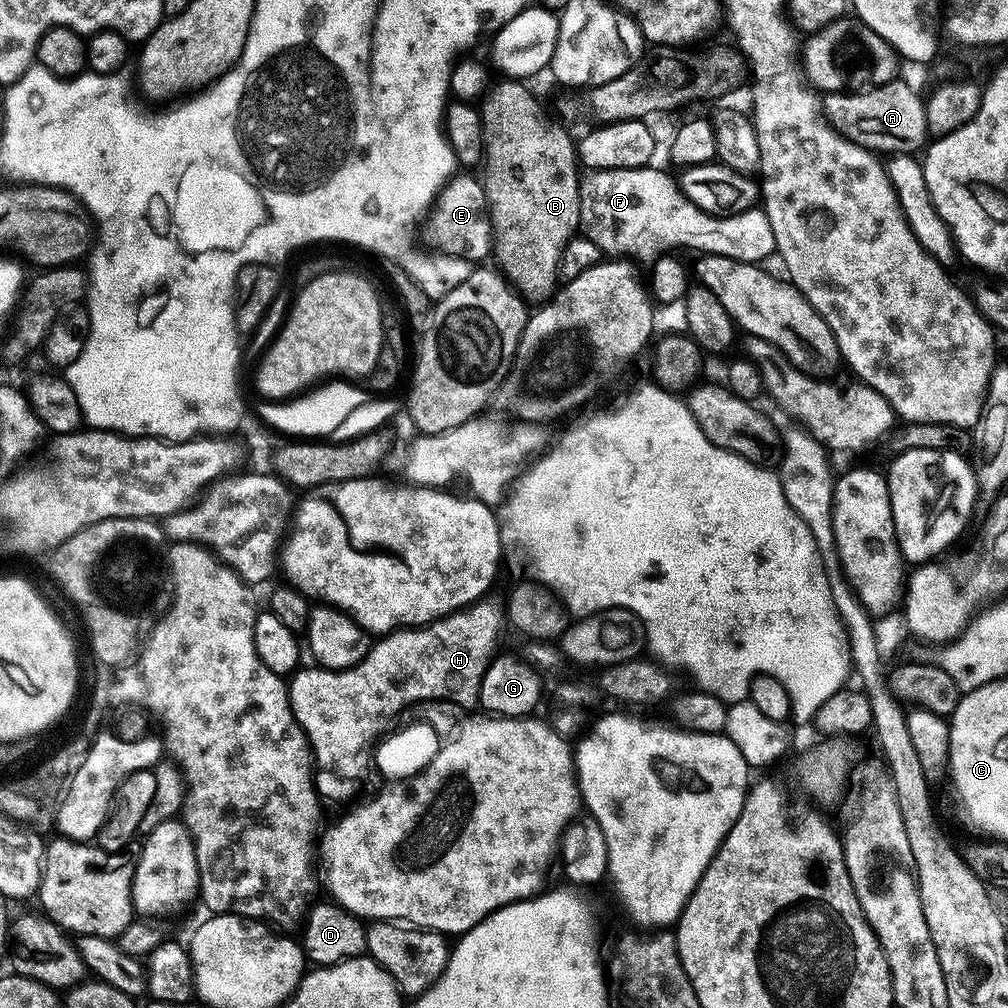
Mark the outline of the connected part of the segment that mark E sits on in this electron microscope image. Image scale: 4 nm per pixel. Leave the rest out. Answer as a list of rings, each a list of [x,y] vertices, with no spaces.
[[[460,172],[440,189],[423,217],[424,240],[429,249],[442,256],[459,256],[473,262],[480,262],[484,255],[494,248],[492,239],[492,218],[488,215],[488,199],[483,183],[472,174]]]

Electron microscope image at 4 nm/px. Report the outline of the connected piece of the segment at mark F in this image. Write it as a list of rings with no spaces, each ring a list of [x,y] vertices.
[[[649,166],[647,168],[635,168],[634,170],[602,170],[601,172],[589,171],[587,175],[583,177],[580,181],[580,228],[582,229],[583,235],[586,235],[590,238],[590,242],[594,242],[600,247],[601,253],[608,258],[631,258],[633,261],[636,260],[645,260],[645,262],[651,262],[656,259],[657,256],[661,254],[671,253],[673,250],[680,250],[676,248],[693,248],[696,251],[696,254],[707,254],[709,256],[725,256],[726,258],[734,258],[735,260],[745,260],[747,264],[755,264],[757,262],[764,262],[764,259],[769,255],[770,257],[775,253],[776,243],[774,242],[774,230],[770,230],[770,218],[766,218],[763,207],[753,206],[748,208],[744,212],[733,212],[731,214],[713,214],[710,212],[703,212],[696,203],[690,198],[686,198],[686,194],[680,190],[680,185],[675,179],[672,180],[663,172],[662,169],[656,168],[657,166]]]

